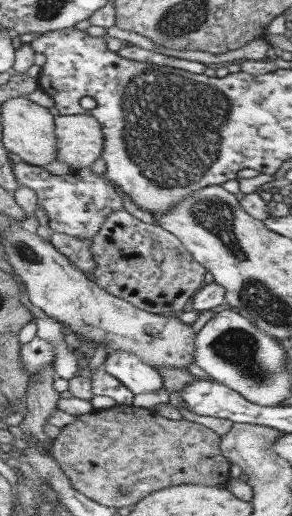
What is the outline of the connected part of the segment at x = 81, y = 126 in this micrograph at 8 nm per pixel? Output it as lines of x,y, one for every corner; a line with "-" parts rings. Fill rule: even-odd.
58,115
55,119
58,143
59,162
67,163
72,169
89,169
105,150
105,133
102,124
91,115

